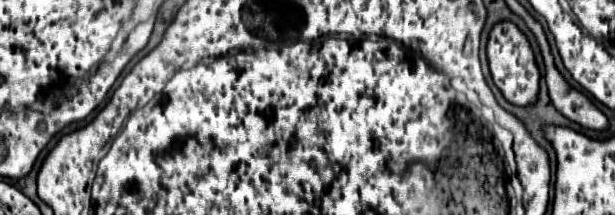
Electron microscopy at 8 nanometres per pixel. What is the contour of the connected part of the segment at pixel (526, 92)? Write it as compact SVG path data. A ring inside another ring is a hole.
M500 22L500 24L496 24L492 28L492 32L490 32L490 40L488 40L486 52L488 52L492 80L502 90L504 98L508 102L512 102L512 104L518 104L518 106L532 104L536 100L536 94L538 94L540 72L538 72L538 66L536 66L530 42L518 30L518 26L512 24L512 22Z

